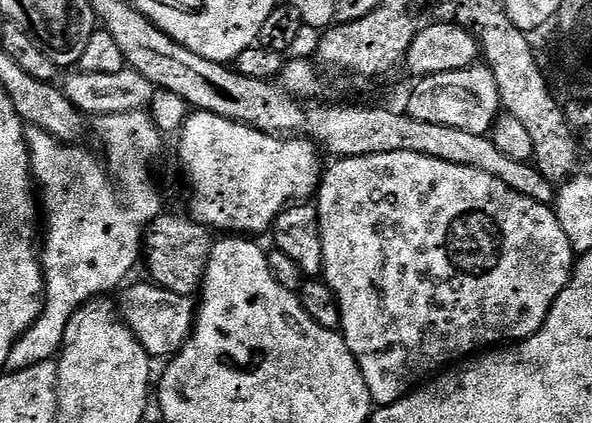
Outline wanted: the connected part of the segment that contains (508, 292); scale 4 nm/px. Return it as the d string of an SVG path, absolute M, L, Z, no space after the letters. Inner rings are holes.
M399 150L357 158L341 158L333 163L329 170L327 167L323 171L318 197L314 202L316 211L320 213L320 231L324 249L322 278L330 284L330 288L334 288L338 296L342 312L339 333L344 335L344 343L350 348L362 372L362 380L366 380L366 388L370 388L370 396L377 407L389 406L400 398L405 398L437 372L477 352L484 352L501 344L523 342L525 338L534 336L540 331L554 300L558 300L558 296L572 279L574 269L570 240L566 240L566 232L562 232L562 224L552 206L544 206L540 202L530 200L525 194L518 193L502 180L478 168L452 164L418 152Z

